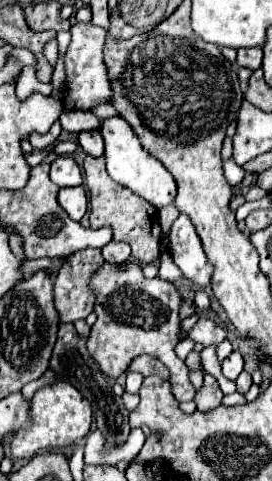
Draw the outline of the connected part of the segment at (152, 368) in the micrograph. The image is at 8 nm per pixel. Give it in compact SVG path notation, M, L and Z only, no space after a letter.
M149 357L133 359L127 371L137 371L137 373L141 373L145 377L147 375L159 375L159 377L167 379L167 369L165 369L165 365L159 359L149 359Z

